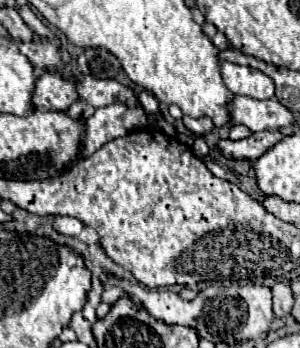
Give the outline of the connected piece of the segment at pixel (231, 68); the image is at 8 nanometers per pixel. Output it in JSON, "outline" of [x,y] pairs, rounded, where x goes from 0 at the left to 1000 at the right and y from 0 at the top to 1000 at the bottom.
{"outline":[[[747,175],[740,227],[747,227],[747,244],[780,273],[820,273],[820,279],[847,279],[847,284],[907,284],[913,279],[913,233],[860,198]]]}

